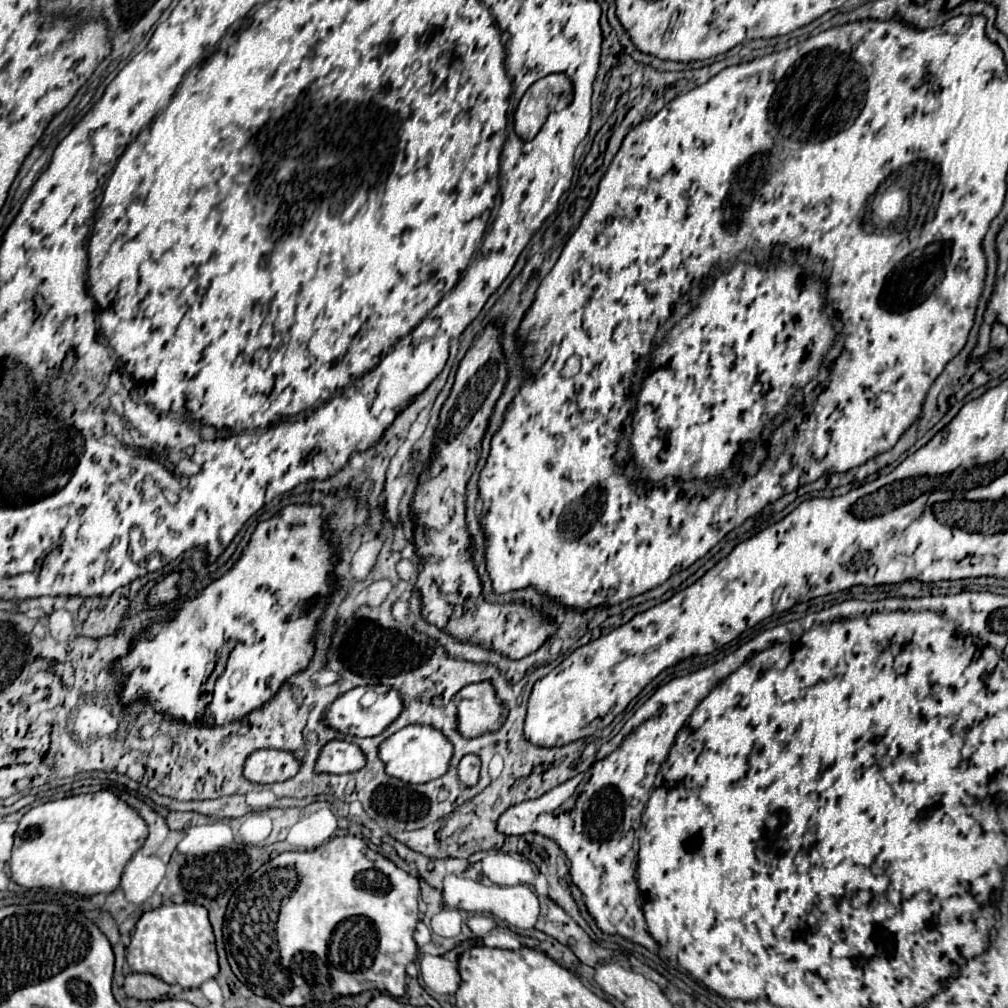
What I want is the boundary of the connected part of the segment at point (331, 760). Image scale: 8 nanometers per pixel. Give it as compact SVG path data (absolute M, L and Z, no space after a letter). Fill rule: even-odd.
M331 740L319 756L317 770L329 772L329 774L347 774L363 768L367 758L363 756L363 750L357 744L345 742L345 740Z

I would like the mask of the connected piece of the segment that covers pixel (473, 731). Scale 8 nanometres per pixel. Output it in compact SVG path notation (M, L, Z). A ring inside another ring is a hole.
M489 680L461 688L453 702L457 704L459 732L465 738L475 738L485 732L495 732L507 720L509 708L503 704Z

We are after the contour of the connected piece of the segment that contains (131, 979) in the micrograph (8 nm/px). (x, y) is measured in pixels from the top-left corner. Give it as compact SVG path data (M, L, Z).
M127 974L123 990L137 1000L161 1000L169 994L169 984L151 974Z

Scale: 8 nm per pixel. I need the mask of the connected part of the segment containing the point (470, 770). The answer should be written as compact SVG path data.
M465 756L461 762L459 762L459 780L465 784L465 786L475 786L479 782L479 768L481 768L481 760L479 756Z

